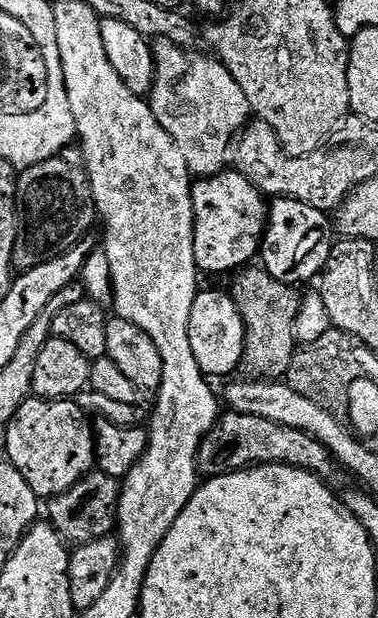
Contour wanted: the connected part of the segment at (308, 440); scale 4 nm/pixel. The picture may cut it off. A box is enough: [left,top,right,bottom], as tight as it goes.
[197,410,339,480]

